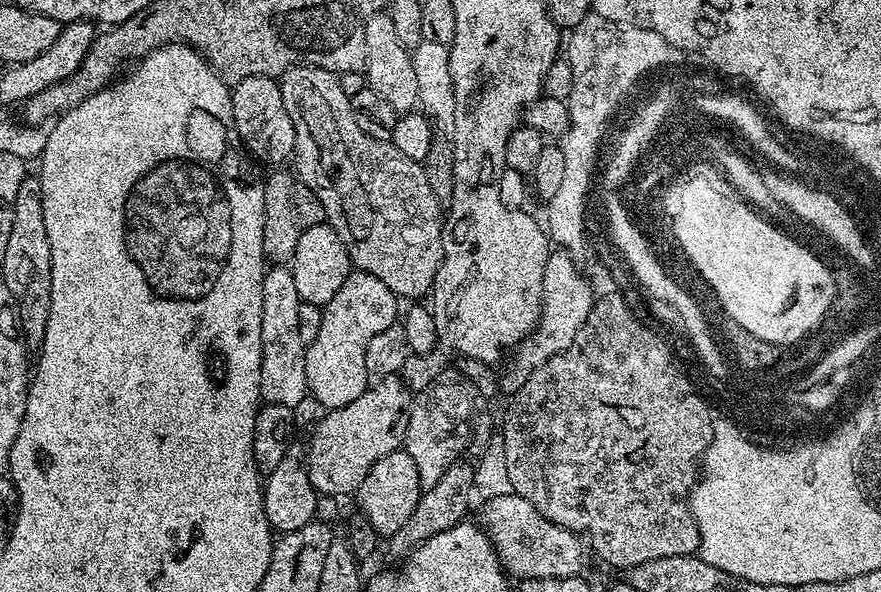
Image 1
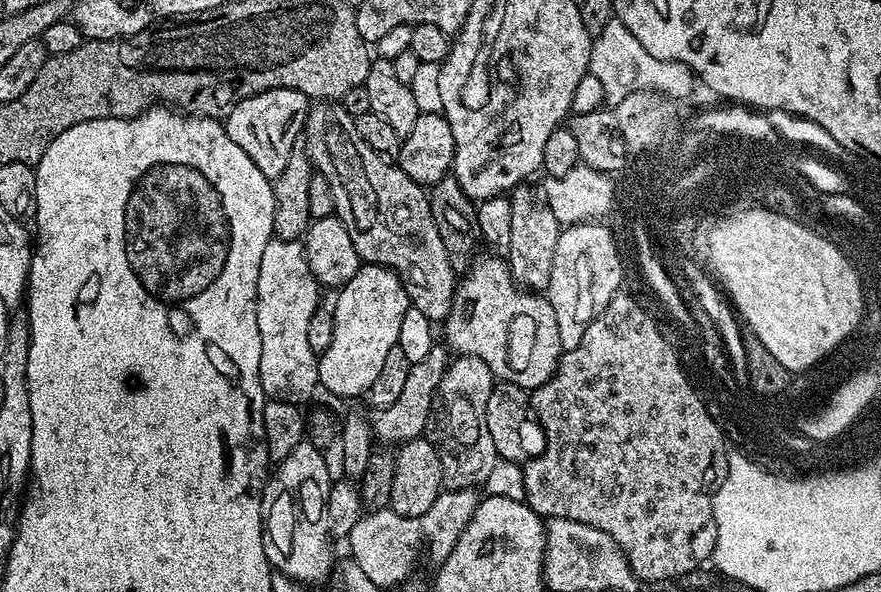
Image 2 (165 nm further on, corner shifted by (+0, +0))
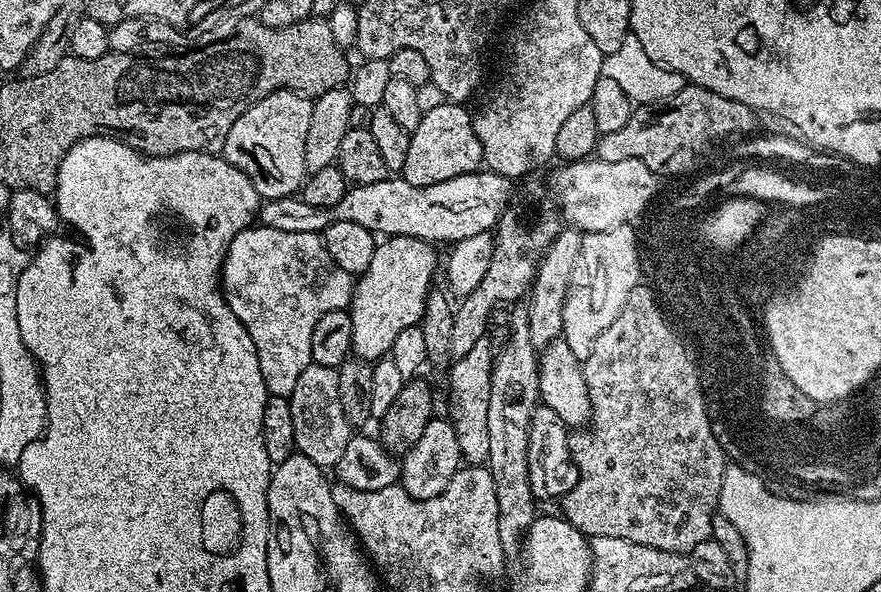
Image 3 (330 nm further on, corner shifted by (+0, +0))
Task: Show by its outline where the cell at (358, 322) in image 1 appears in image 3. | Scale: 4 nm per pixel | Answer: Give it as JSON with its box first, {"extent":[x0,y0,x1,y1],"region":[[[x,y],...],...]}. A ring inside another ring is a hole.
{"extent":[350,236,436,362],"region":[[[409,236],[381,239],[374,250],[370,266],[355,281],[350,311],[354,322],[352,350],[363,360],[375,362],[389,355],[394,338],[406,326],[419,324],[429,292],[433,291],[432,275],[436,272],[436,252],[431,243]]]}

